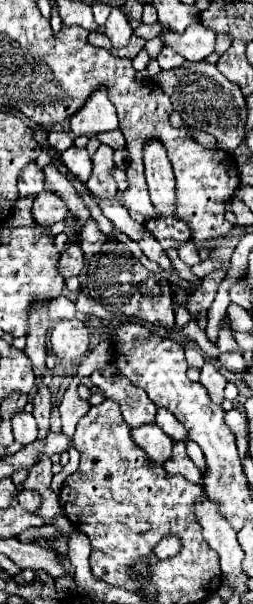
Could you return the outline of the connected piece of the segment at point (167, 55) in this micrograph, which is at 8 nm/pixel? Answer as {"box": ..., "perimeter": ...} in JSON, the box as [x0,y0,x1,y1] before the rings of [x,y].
{"box":[157,48,185,70],"perimeter":[[[163,48],[157,60],[159,60],[159,64],[161,64],[161,68],[163,68],[163,70],[179,68],[179,66],[185,62],[185,58],[183,58],[181,54],[177,54],[173,48]]]}

